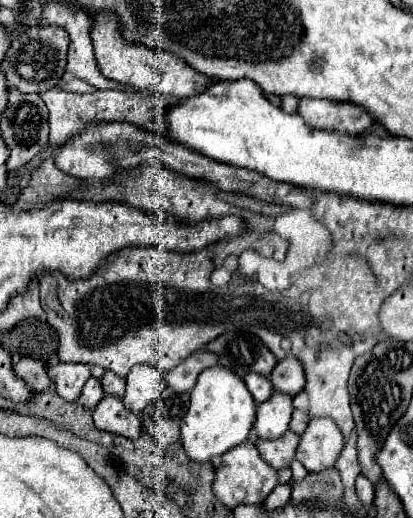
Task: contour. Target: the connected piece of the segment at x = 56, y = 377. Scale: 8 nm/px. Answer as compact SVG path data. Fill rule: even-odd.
M58 363L48 369L54 391L66 401L78 401L84 383L90 379L90 365Z

